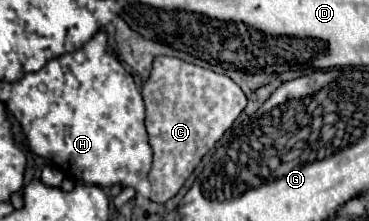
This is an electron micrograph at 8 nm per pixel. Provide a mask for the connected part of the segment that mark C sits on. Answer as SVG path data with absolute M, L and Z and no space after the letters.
M176 57L154 59L152 73L142 85L142 97L146 103L150 147L154 149L154 161L148 173L152 183L150 199L166 203L182 189L202 157L232 127L246 107L246 97L228 75L220 75L210 67L204 68Z

